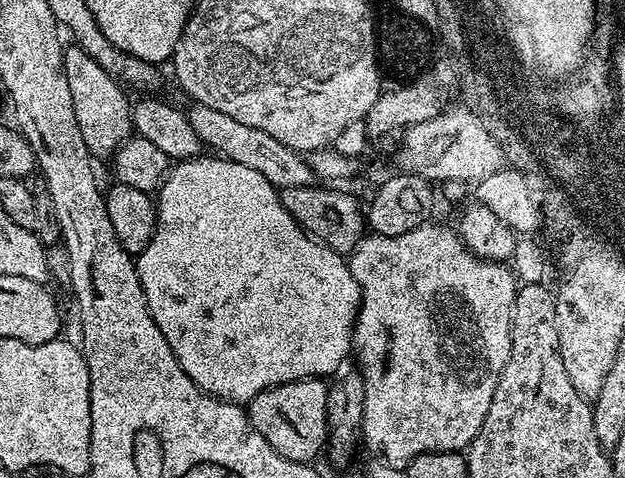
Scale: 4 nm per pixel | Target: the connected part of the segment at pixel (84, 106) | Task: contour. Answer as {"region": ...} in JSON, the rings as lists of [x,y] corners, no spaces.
{"region":[[[67,46],[63,50],[65,66],[65,82],[69,82],[69,95],[73,97],[73,110],[77,114],[77,126],[81,126],[81,138],[85,138],[85,146],[92,157],[110,157],[119,145],[124,144],[131,135],[131,106],[123,93],[124,85],[101,65],[93,62],[85,50],[77,46]]]}

